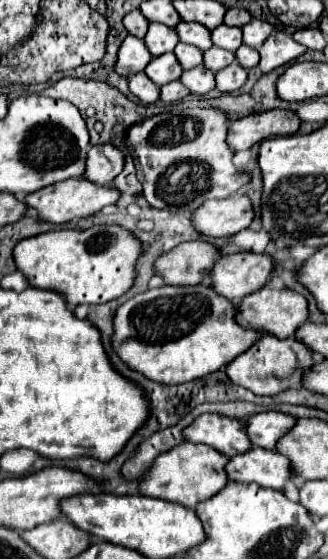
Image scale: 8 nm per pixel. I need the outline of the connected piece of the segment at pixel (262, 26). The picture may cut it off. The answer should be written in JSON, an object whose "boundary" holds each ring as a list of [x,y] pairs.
{"boundary":[[[253,19],[253,21],[249,21],[247,25],[241,27],[243,43],[259,49],[263,45],[263,41],[269,37],[271,31],[273,31],[273,25],[269,25],[267,21],[261,21],[261,19]]]}

